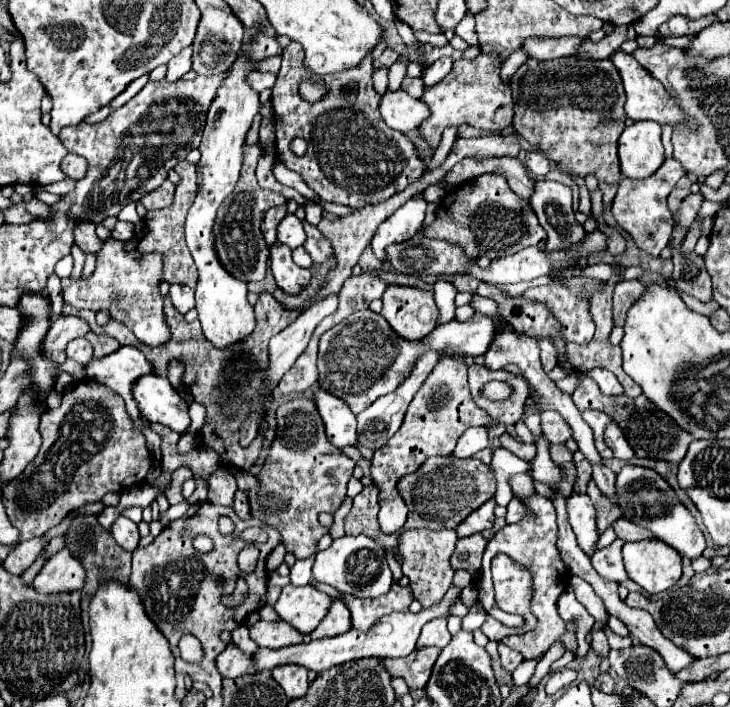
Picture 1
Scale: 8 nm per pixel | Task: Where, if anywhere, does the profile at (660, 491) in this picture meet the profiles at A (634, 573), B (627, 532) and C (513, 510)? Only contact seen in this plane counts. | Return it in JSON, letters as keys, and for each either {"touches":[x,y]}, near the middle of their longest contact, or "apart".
{"A":{"touches":[669,545]},"B":{"touches":[639,525]},"C":"apart"}

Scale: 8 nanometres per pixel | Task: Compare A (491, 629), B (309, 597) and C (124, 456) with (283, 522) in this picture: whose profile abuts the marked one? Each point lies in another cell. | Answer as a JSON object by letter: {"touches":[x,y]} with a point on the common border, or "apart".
{"A":"apart","B":"apart","C":"apart"}

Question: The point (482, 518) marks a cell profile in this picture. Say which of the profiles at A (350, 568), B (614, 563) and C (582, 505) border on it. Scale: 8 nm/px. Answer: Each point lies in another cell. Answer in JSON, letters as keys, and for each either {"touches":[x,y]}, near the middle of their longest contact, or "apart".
{"A":"apart","B":"apart","C":"apart"}

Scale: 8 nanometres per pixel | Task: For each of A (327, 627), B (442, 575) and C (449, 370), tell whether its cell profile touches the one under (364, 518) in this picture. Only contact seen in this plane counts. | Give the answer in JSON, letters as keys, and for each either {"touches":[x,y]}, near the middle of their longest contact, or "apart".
{"A":"apart","B":{"touches":[397,543]},"C":{"touches":[378,513]}}

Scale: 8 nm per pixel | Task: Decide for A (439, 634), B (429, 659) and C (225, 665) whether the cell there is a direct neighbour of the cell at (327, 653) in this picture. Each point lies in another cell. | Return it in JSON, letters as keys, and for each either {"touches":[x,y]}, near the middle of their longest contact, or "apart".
{"A":{"touches":[425,624]},"B":{"touches":[401,656]},"C":{"touches":[255,663]}}

